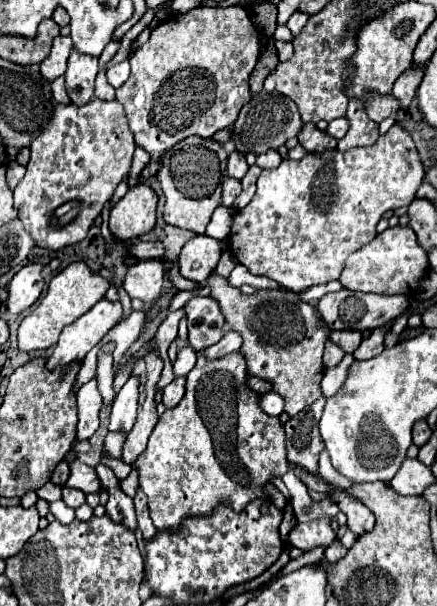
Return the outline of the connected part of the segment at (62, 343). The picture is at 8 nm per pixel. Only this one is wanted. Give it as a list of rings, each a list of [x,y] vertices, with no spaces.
[[[105,298],[97,302],[89,312],[63,328],[55,350],[45,360],[45,366],[49,370],[63,366],[65,374],[73,362],[81,362],[85,354],[103,340],[111,326],[121,318],[121,312],[121,302],[113,304]]]

